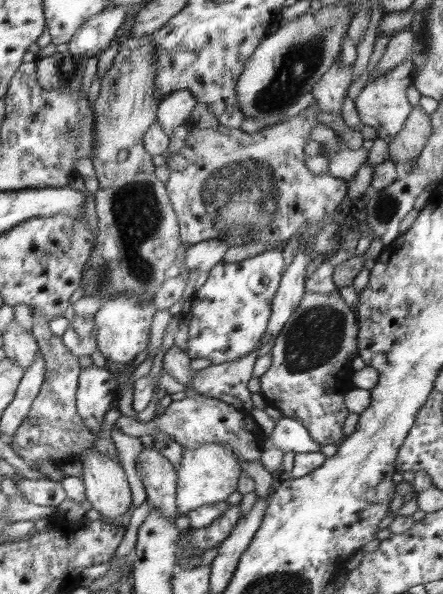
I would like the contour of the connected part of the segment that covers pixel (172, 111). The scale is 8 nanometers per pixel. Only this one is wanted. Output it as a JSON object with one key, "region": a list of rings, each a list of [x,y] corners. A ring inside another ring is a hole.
{"region":[[[187,89],[173,91],[159,101],[156,121],[169,140],[175,129],[186,123],[196,107],[199,107],[197,99]]]}

